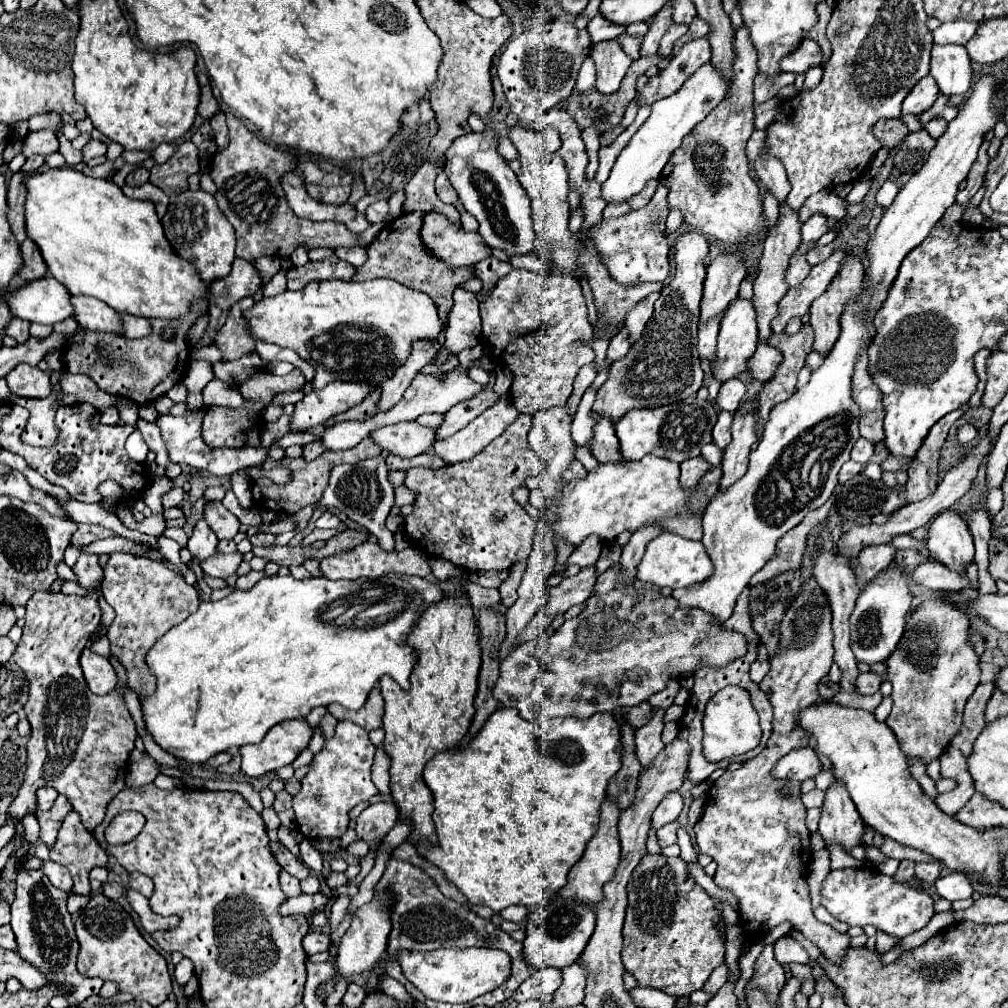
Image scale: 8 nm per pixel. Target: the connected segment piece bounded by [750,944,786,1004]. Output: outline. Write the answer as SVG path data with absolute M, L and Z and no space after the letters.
M768 944L764 946L762 954L754 964L754 976L750 980L750 986L764 990L766 996L776 1004L776 994L780 994L784 982L786 982L786 972L782 964L774 958L774 944Z

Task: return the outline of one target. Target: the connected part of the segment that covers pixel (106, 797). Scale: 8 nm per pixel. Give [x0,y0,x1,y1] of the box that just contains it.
[8,590,136,832]

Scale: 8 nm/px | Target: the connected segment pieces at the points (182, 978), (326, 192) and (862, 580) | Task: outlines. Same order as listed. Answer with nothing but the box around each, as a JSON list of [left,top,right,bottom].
[[174,958,194,984],[306,186,350,204],[856,544,896,584]]

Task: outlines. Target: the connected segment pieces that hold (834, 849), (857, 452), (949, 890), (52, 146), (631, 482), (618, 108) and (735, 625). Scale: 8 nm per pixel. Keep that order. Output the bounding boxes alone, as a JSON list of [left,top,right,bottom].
[[830,844,864,869],[852,438,874,466],[936,872,974,902],[22,130,58,158],[554,456,702,546],[564,54,662,134],[724,588,758,638]]

